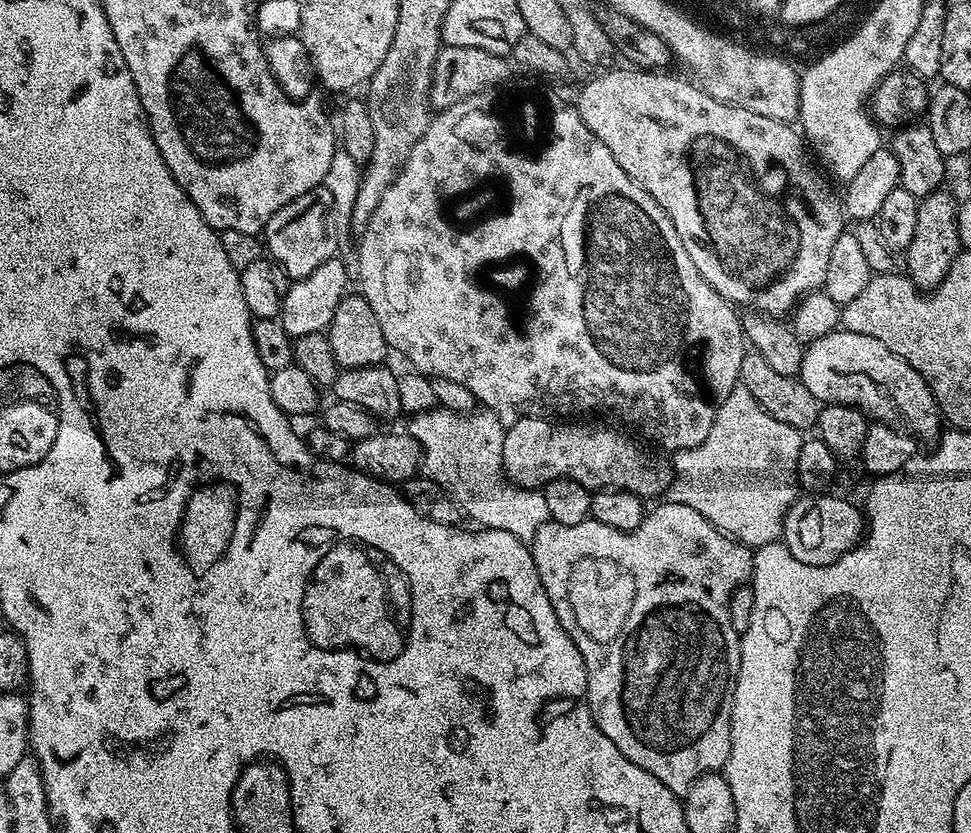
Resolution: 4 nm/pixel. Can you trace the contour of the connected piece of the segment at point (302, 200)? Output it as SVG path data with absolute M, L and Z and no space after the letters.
M323 186L310 190L294 202L286 202L282 210L278 210L270 218L262 233L263 243L269 257L281 268L291 280L306 278L322 262L333 259L336 252L336 235L338 229L330 222L332 216L332 199Z

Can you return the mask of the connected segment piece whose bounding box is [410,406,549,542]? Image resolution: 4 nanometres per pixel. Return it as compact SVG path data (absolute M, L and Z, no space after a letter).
M435 406L411 417L410 435L422 449L422 472L447 488L461 509L485 528L501 528L514 538L531 542L538 526L549 523L543 491L518 488L504 474L500 455L506 431L493 412L473 410L467 414Z

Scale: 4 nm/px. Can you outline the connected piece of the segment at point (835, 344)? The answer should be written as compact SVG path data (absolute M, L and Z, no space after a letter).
M837 330L811 341L804 349L798 378L804 383L806 390L810 390L810 394L814 394L814 398L820 400L821 405L848 404L880 422L896 422L901 416L917 437L930 435L939 424L942 424L940 407L936 404L934 394L922 378L922 374L918 374L918 370L914 370L910 362L894 354L894 350L886 350L886 346L878 342L878 338L870 338L866 334Z

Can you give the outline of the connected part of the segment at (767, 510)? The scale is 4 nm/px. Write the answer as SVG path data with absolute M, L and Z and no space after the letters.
M739 386L733 388L733 392L724 401L719 401L712 429L710 434L706 434L706 442L685 452L675 453L673 460L676 461L670 464L672 473L666 500L670 504L681 504L690 506L690 510L698 510L698 514L702 514L702 518L709 520L719 532L725 532L732 539L755 550L781 539L784 515L798 498L796 471L802 432L766 414L766 410L754 402L750 390Z

